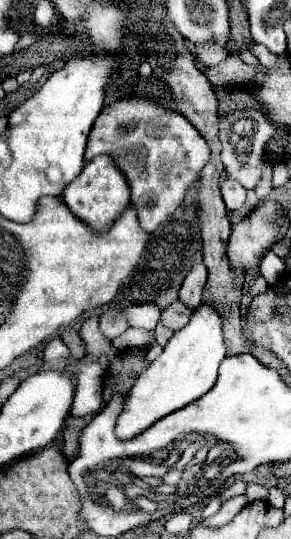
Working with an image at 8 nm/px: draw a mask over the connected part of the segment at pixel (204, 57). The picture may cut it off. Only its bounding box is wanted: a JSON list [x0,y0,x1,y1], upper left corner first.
[197,45,227,67]

